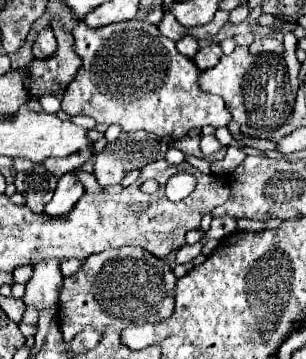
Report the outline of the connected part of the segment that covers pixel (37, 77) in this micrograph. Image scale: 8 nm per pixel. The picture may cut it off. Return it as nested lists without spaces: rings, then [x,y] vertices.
[[[52,18],[52,30],[58,40],[58,48],[54,56],[42,58],[42,60],[34,58],[26,68],[28,78],[24,86],[36,98],[44,94],[54,94],[60,88],[66,88],[76,76],[76,70],[82,66],[82,58],[74,52],[72,34],[68,34],[56,18]]]

